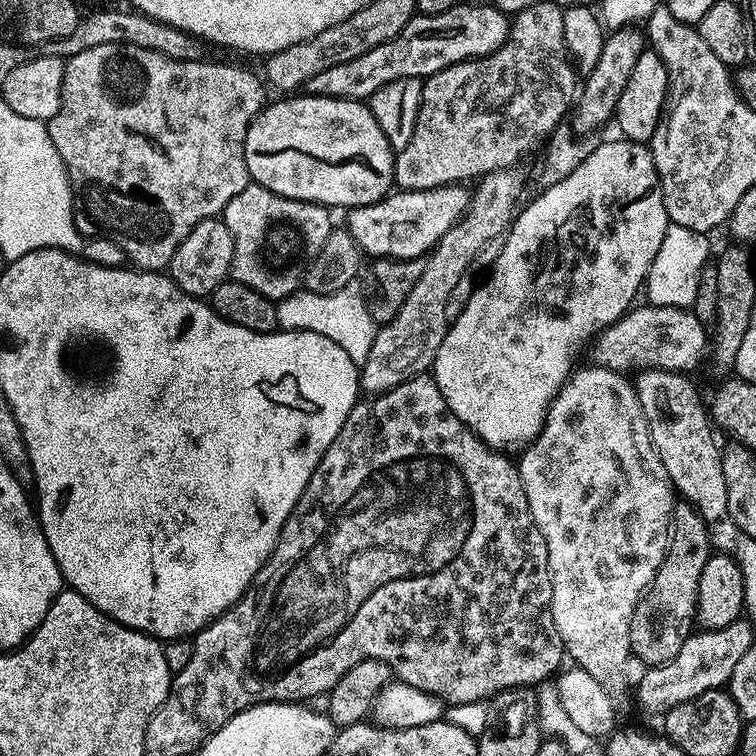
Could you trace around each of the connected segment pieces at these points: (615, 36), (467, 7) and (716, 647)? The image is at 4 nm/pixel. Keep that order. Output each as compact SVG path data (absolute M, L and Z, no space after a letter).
M634 28L615 29L605 37L601 57L598 58L594 70L587 73L586 82L584 84L583 81L577 100L568 116L568 123L575 137L593 135L598 132L598 128L613 119L622 90L626 88L627 79L630 78L635 63L646 48L645 37L636 31L638 30Z
M460 2L456 7L446 10L446 14L417 14L397 36L390 38L390 42L374 46L374 50L351 62L341 62L339 66L322 70L322 74L314 74L314 78L310 78L306 85L307 91L314 96L364 102L380 87L396 79L427 78L438 70L446 70L451 64L488 56L506 42L510 27L509 13L488 4Z
M741 618L715 630L700 630L688 637L678 654L665 664L647 669L640 680L640 704L648 712L663 714L682 702L690 702L715 688L723 689L734 674L742 654L754 642L753 625Z

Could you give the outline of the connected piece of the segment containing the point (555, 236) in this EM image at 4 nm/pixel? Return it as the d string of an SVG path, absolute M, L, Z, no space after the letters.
M615 138L597 143L596 148L574 169L562 182L543 189L536 197L515 213L502 243L496 253L496 261L490 266L487 273L488 281L485 284L477 283L466 302L465 309L455 313L454 319L448 325L446 338L442 338L442 346L438 346L438 354L434 365L436 384L442 390L450 410L470 429L475 432L484 443L497 450L507 449L507 444L527 445L535 440L537 433L543 427L545 413L553 397L560 391L561 385L568 379L573 371L572 354L583 340L589 341L596 333L619 320L625 312L633 307L636 295L641 295L645 287L645 280L659 246L662 245L663 236L667 232L670 223L666 214L666 206L662 198L662 186L658 178L658 170L654 166L654 158L651 151L643 143L635 140Z

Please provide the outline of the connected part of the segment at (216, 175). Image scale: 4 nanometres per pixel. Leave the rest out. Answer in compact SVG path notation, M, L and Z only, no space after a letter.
M107 44L106 46L90 46L90 50L82 50L78 54L67 57L64 65L64 82L62 84L62 106L54 118L47 120L50 142L54 142L54 150L68 171L68 182L72 186L72 217L80 235L91 238L97 234L110 238L122 246L129 261L137 269L146 272L158 272L167 269L174 258L174 250L198 226L198 222L219 217L224 208L250 183L244 143L248 127L252 119L265 107L265 85L261 77L244 68L235 68L232 64L208 64L203 60L175 60L166 58L166 54L158 54L154 50L142 50L142 46L129 44Z

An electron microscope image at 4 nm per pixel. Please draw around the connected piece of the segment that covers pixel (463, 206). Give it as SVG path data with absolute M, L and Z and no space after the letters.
M463 183L430 190L393 191L384 199L361 208L347 209L346 227L361 253L368 258L415 260L433 251L436 243L468 212L473 193Z

